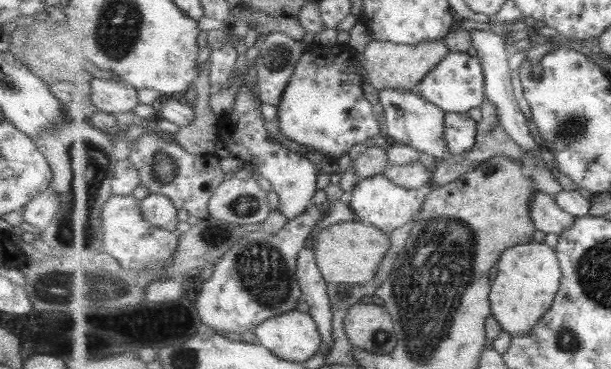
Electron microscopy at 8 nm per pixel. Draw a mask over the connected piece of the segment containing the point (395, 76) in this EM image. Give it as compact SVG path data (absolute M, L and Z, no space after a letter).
M373 39L367 45L366 51L360 55L360 59L364 61L366 69L365 81L378 91L386 88L410 91L413 90L413 86L418 86L449 53L448 43L444 39L422 42L415 46Z

